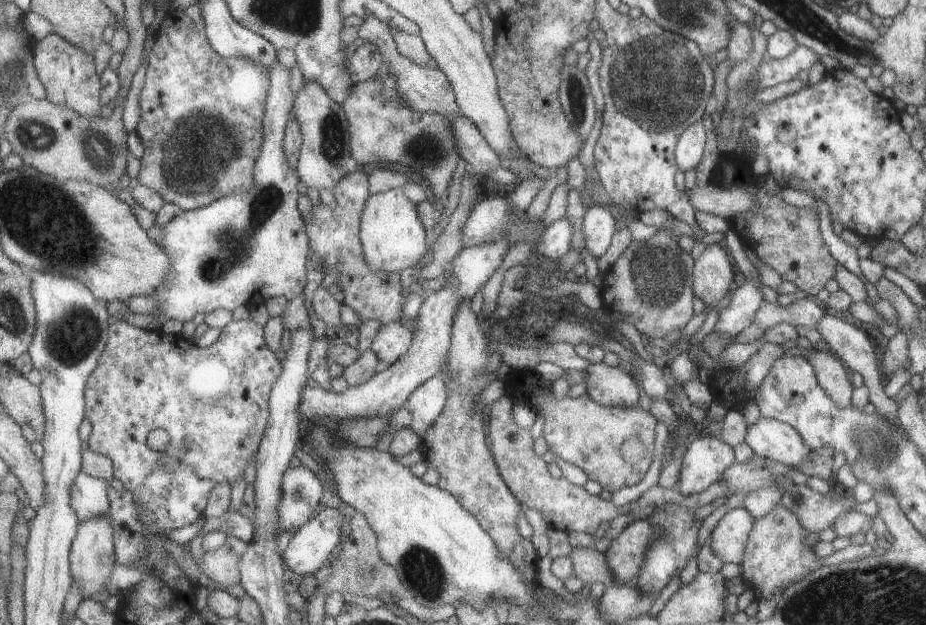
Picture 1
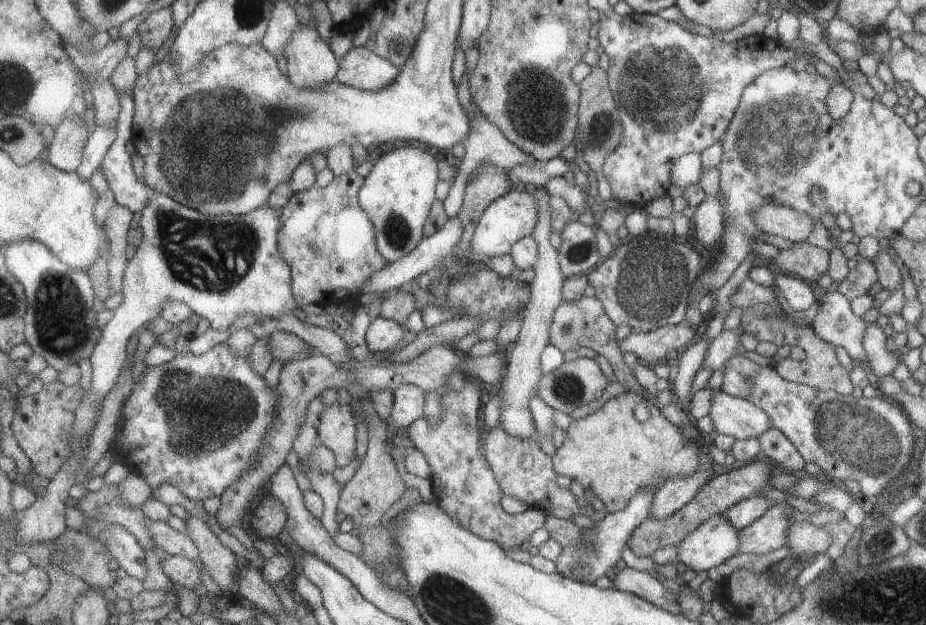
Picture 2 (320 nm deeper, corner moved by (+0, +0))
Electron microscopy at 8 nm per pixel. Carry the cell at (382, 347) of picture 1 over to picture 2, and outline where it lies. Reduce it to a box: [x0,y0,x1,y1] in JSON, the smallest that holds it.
[366,316,407,356]

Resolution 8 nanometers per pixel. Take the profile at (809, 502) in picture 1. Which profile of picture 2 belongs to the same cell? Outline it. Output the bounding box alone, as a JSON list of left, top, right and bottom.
[741,502,792,555]

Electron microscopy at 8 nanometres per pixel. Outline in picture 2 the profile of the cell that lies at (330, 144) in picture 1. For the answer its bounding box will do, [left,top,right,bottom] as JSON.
[284,22,340,89]

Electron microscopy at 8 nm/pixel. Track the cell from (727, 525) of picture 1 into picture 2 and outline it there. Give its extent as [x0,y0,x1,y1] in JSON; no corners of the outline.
[676,513,741,572]

